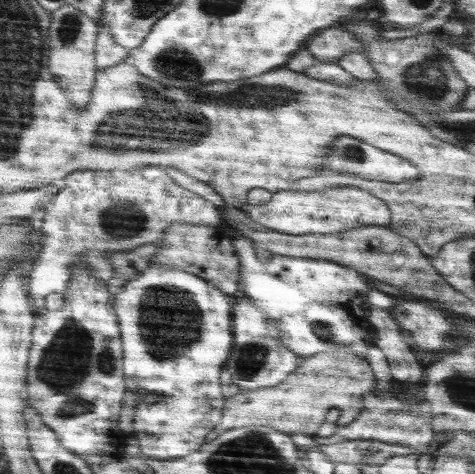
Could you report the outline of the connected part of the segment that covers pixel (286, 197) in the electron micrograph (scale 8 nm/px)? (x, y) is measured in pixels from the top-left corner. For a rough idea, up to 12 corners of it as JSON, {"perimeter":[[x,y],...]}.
{"perimeter":[[352,186],[278,190],[245,203],[290,235],[389,227],[391,211]]}

